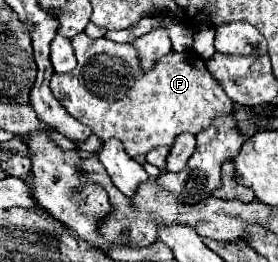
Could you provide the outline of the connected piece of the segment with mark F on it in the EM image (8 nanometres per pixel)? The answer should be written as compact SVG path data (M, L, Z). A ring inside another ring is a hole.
M77 33L71 39L71 43L75 49L77 67L75 71L65 75L57 75L57 73L53 75L51 79L53 95L59 99L59 103L63 103L63 107L77 121L87 125L103 141L111 137L123 139L127 153L131 157L145 155L151 149L157 149L161 145L171 145L175 137L185 131L199 133L207 129L217 117L229 115L233 111L233 101L227 99L227 93L223 91L221 83L207 71L205 61L195 51L183 51L183 53L171 51L159 61L159 67L155 67L155 71L149 71L147 75L139 75L133 45L119 45L105 37L89 39L85 33Z

